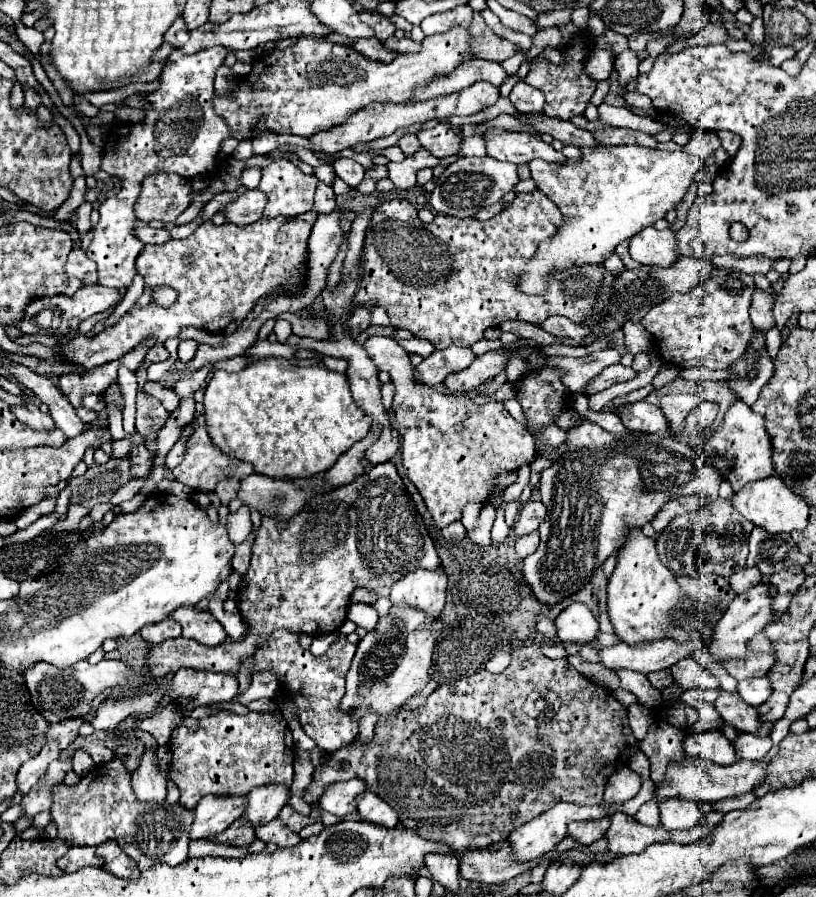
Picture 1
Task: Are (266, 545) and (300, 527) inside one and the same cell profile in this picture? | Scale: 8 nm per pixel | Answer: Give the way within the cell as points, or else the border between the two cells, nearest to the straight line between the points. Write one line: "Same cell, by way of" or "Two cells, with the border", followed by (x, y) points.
Same cell, by way of (287, 545)

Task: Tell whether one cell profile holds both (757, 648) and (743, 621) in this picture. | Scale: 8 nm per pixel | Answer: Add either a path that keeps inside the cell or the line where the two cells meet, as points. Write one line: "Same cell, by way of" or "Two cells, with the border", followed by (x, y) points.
Two cells, with the border (721, 663), (729, 660), (738, 660), (746, 658), (748, 641), (751, 641), (755, 636), (757, 636), (757, 634), (763, 632)

